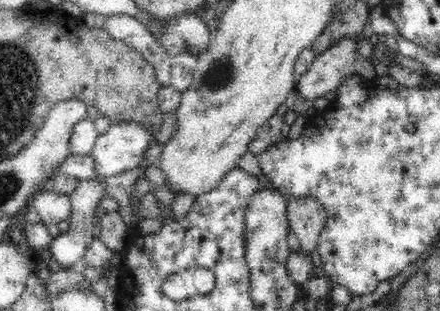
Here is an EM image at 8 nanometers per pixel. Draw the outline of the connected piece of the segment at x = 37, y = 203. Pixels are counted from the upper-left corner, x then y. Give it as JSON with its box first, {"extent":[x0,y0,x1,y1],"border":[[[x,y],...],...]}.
{"extent":[30,190,72,224],"border":[[[45,190],[35,192],[30,204],[39,213],[40,220],[49,224],[65,221],[72,209],[70,195]]]}

